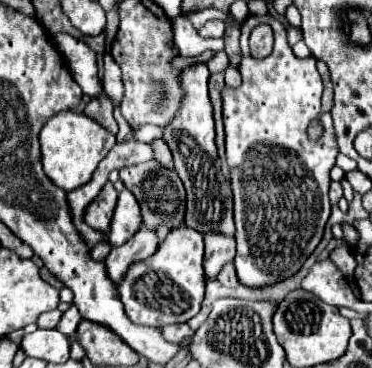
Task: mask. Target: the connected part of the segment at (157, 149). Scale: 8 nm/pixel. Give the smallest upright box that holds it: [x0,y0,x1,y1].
[150,139,174,169]

